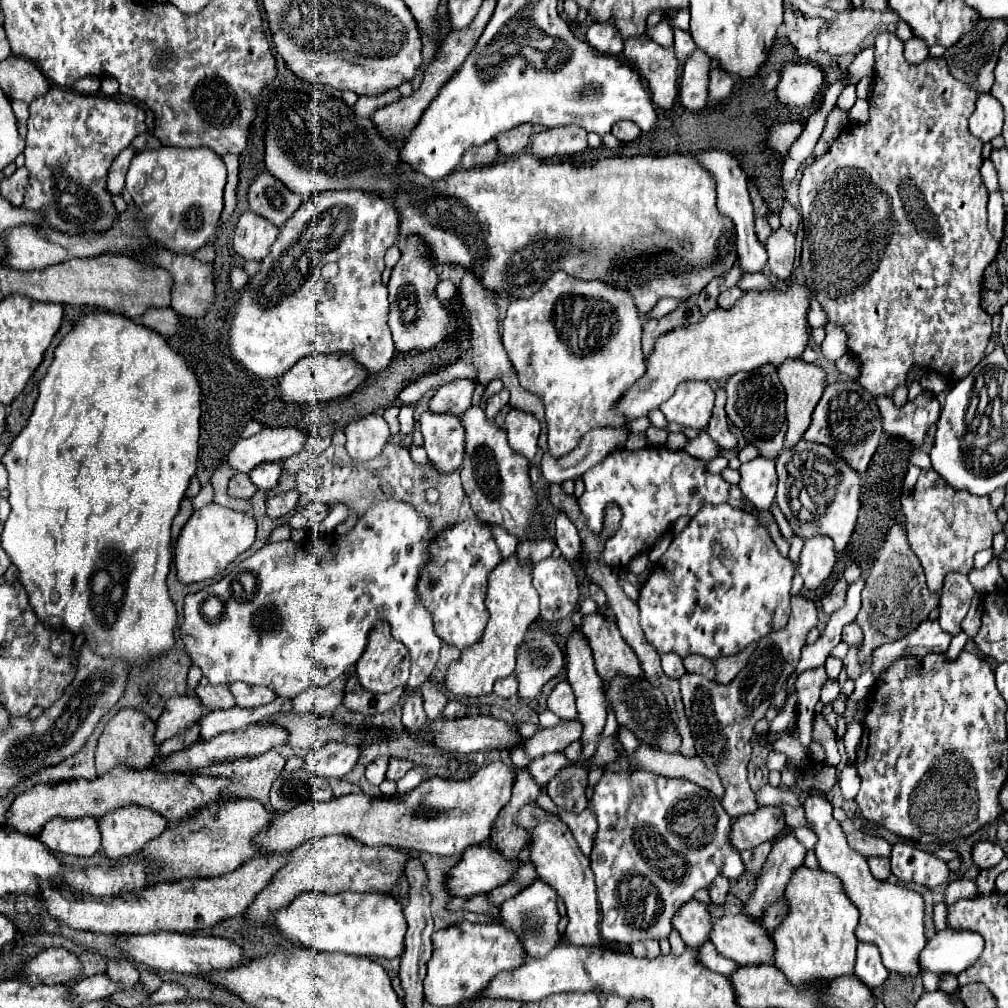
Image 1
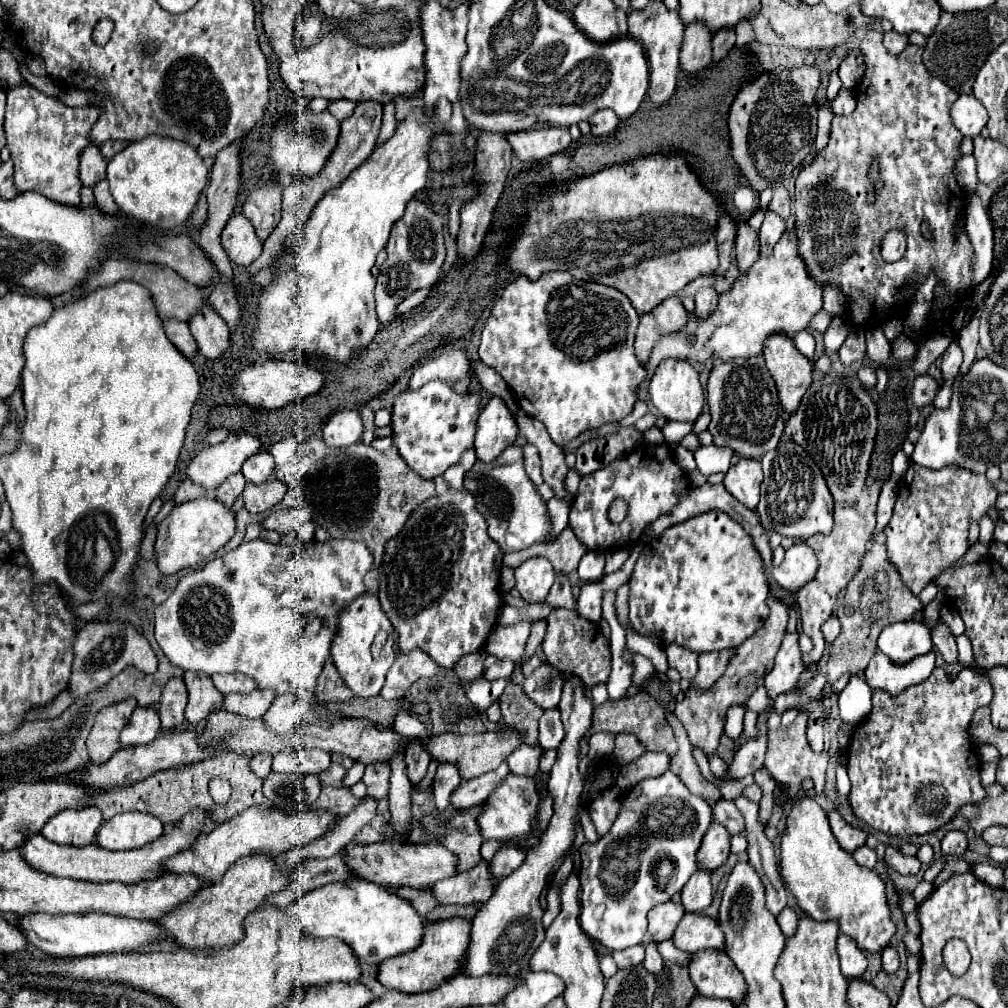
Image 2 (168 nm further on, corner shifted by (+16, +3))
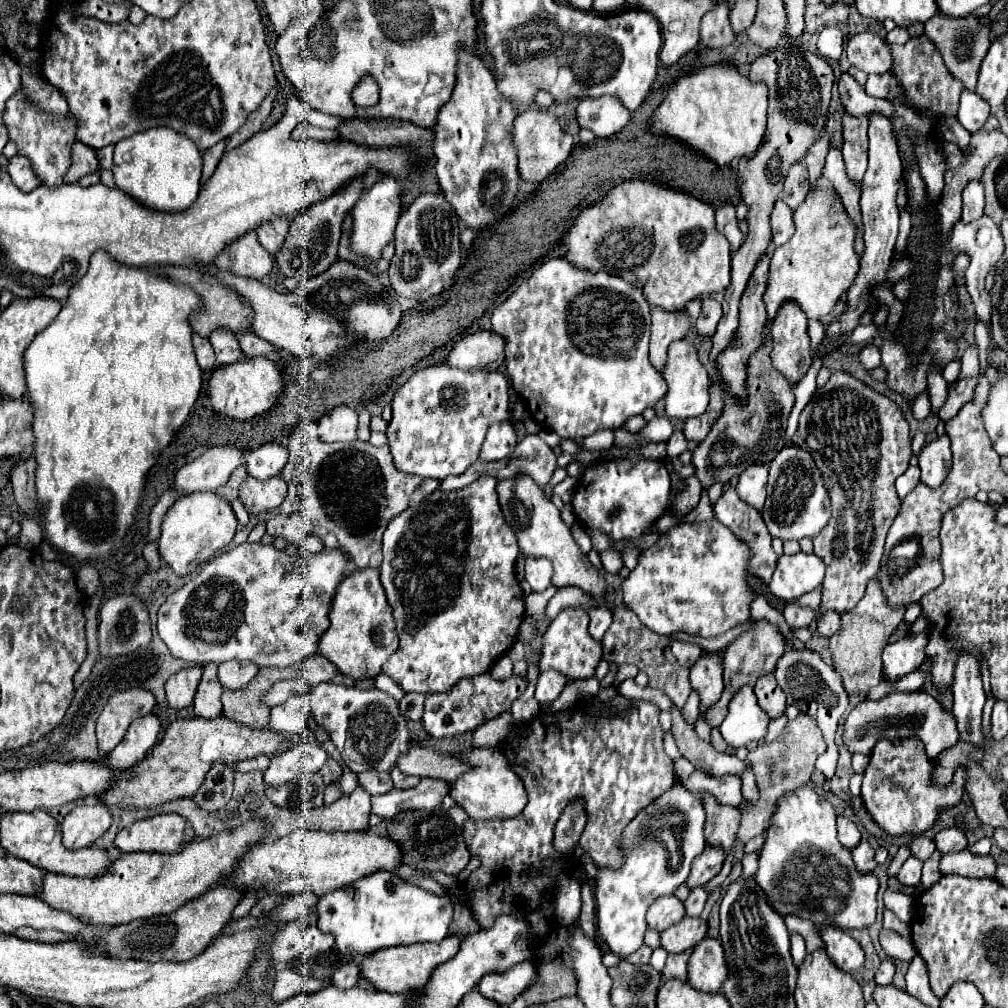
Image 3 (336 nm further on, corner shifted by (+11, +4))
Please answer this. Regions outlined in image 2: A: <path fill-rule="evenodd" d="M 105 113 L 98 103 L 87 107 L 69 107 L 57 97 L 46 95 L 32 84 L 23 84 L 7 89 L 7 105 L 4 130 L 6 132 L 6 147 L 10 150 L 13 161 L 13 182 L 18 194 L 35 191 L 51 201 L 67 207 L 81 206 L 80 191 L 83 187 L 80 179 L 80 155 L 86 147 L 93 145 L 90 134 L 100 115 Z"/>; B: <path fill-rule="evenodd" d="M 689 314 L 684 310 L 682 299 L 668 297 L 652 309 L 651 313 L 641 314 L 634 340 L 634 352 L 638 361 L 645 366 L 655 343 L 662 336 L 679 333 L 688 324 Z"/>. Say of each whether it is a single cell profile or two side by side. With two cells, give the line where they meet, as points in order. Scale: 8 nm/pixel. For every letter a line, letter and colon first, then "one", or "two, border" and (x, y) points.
A: one
B: one

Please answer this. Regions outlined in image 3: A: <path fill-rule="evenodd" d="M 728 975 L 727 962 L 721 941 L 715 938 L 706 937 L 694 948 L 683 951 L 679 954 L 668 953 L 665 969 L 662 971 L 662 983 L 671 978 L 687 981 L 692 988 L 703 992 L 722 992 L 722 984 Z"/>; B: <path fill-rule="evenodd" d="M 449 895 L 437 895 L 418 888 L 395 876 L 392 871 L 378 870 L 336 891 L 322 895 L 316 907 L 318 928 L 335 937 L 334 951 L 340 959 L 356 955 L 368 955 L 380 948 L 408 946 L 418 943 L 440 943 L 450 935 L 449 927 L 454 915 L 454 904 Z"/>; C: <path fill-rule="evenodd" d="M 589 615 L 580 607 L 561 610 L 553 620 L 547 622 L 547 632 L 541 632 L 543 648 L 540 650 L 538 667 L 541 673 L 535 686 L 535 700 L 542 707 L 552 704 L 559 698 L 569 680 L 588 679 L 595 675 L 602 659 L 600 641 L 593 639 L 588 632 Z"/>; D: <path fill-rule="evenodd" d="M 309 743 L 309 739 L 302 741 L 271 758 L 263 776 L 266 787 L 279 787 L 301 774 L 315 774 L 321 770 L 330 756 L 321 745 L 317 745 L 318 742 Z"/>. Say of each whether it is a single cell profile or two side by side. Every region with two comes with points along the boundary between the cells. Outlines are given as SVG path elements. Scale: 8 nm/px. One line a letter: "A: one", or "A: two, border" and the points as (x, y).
A: two, border (694, 948), (687, 960), (686, 980)
B: one
C: two, border (541, 673), (546, 669), (552, 668), (560, 671), (568, 680)
D: one

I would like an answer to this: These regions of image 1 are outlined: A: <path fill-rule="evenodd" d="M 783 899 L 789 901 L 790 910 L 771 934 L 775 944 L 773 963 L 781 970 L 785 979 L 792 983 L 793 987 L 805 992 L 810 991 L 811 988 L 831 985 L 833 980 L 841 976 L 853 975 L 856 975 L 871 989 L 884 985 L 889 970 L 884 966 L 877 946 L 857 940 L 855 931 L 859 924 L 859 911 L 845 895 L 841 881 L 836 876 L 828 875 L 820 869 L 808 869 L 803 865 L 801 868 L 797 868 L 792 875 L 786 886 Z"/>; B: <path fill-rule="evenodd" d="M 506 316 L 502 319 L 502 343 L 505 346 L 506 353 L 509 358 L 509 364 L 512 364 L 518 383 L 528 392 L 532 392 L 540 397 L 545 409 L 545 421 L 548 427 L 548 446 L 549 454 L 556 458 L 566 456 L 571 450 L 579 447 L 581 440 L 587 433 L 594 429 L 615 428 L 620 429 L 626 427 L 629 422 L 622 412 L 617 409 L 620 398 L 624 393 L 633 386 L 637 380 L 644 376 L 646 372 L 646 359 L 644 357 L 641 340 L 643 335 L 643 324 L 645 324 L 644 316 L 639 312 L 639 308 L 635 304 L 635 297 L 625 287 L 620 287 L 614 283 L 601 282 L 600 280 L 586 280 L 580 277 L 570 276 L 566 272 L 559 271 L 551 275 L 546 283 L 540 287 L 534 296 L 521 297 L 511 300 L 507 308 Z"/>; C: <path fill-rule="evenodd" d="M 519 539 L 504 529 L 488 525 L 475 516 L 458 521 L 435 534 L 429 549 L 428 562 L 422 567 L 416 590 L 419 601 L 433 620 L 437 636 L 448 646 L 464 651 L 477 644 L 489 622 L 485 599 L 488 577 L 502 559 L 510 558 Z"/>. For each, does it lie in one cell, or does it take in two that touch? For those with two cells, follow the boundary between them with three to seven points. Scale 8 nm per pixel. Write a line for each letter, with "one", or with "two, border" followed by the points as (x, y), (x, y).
A: two, border (859, 942), (856, 947), (855, 974)
B: one
C: two, border (484, 524), (490, 529), (495, 544), (503, 558)

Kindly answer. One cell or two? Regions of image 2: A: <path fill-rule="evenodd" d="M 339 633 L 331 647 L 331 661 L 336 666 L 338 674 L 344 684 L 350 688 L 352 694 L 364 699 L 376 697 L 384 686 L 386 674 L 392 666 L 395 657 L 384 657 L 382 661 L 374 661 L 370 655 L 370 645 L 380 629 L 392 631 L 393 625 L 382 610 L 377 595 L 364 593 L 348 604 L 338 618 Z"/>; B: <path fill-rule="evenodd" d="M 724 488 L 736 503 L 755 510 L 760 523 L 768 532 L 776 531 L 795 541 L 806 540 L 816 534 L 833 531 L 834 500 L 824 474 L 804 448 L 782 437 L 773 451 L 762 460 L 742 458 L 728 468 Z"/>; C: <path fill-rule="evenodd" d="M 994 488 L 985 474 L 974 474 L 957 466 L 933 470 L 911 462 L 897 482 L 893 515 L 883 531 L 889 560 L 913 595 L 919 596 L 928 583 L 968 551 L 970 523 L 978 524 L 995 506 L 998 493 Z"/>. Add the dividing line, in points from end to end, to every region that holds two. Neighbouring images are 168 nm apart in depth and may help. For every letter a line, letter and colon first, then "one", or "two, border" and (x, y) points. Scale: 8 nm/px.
A: one
B: two, border (760, 460), (762, 484), (755, 510)
C: one

